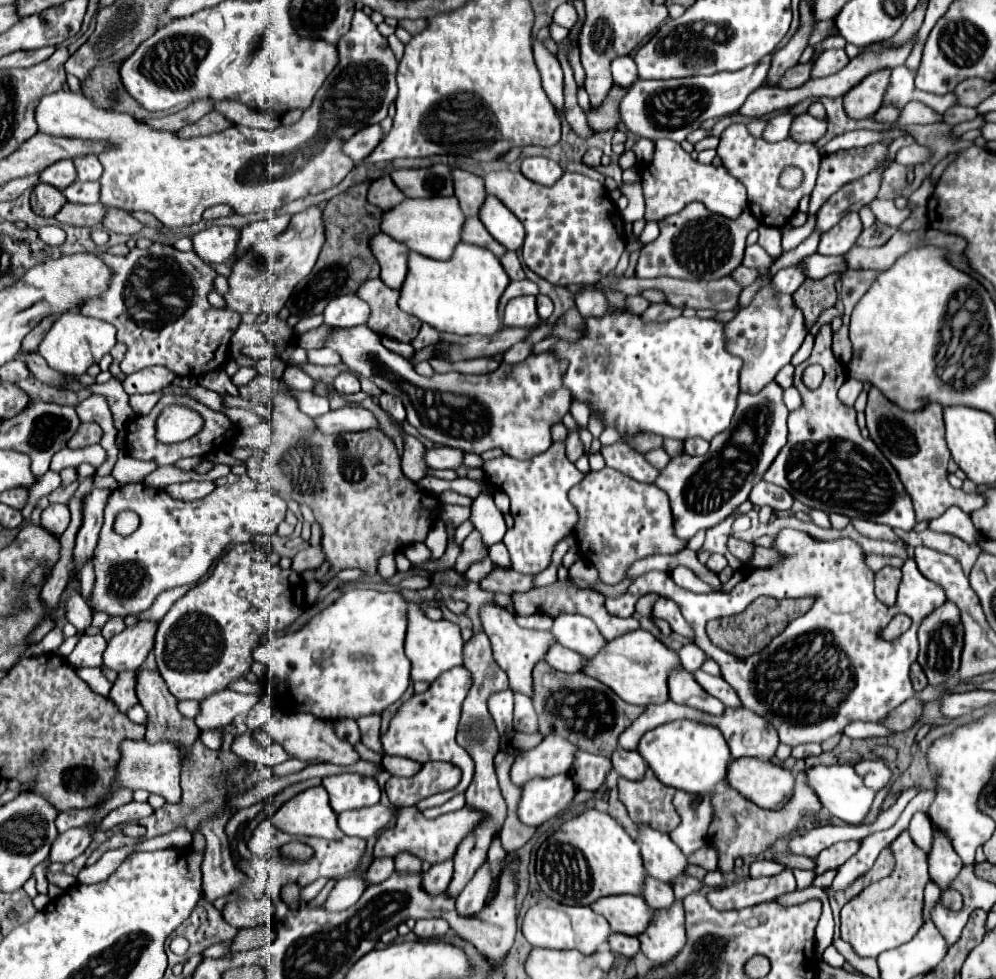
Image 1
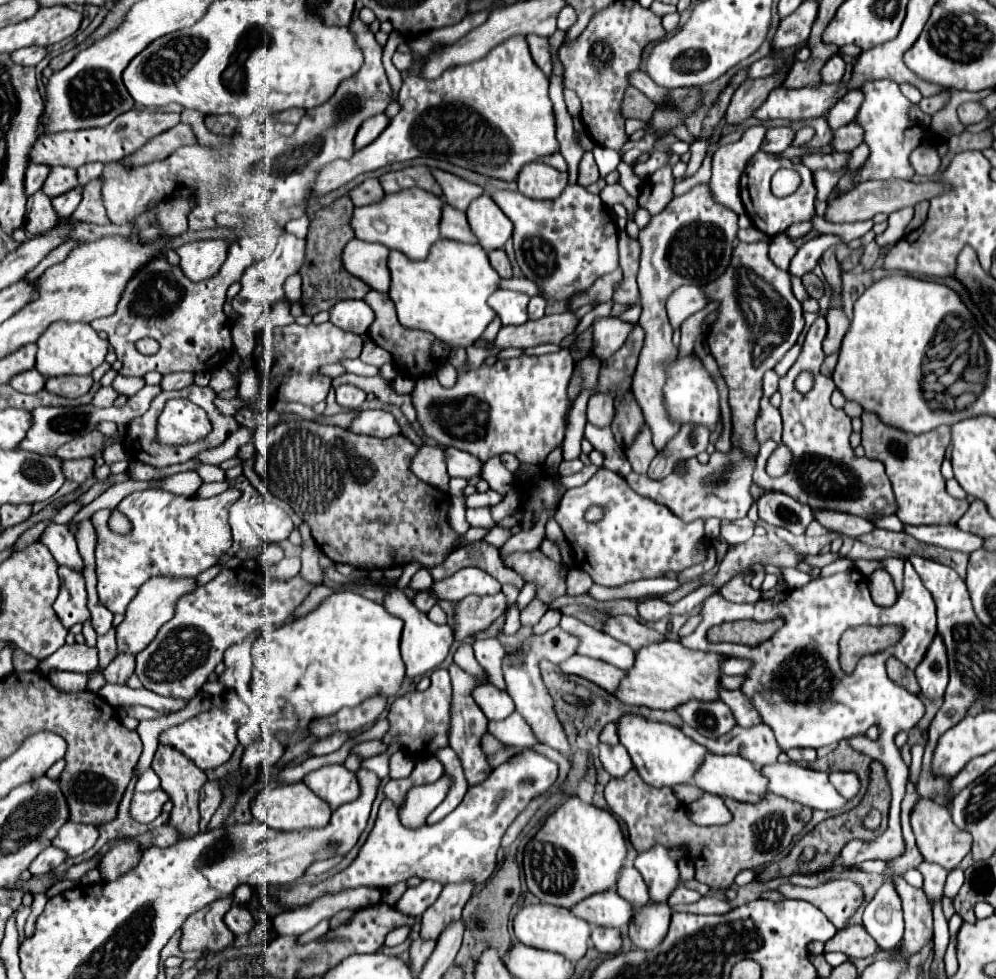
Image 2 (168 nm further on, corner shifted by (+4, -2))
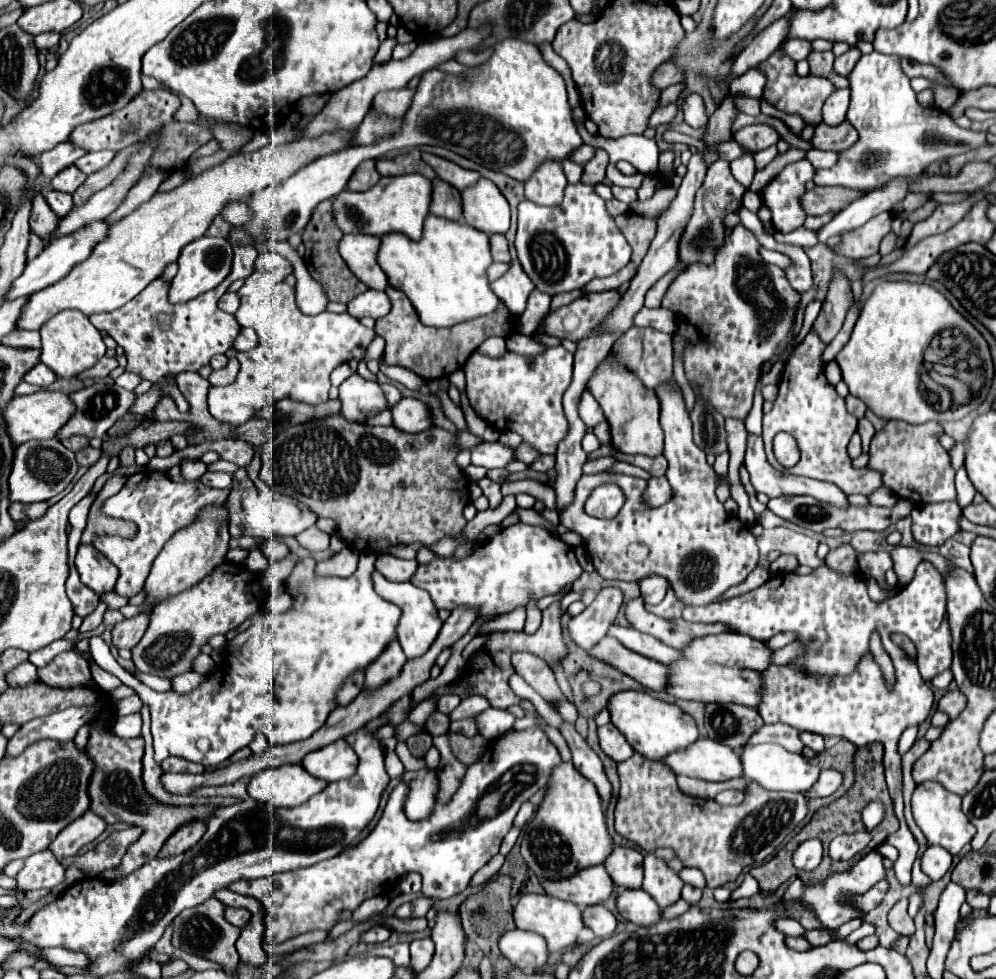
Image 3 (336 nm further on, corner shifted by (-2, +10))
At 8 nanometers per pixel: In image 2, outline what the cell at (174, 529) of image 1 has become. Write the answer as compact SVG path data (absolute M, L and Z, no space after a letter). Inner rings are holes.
M237 488L213 498L185 498L167 490L133 492L117 504L117 510L131 522L129 534L115 534L109 528L111 510L93 514L97 530L97 592L103 606L113 614L125 614L139 586L151 576L199 576L219 562L231 548L231 528L227 522L229 506L241 496Z

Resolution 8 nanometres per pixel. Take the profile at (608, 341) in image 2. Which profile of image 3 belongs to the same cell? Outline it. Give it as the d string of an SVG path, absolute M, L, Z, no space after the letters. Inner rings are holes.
M641 308L641 312L637 312L633 318L633 326L651 326L673 336L673 332L677 330L677 316L667 308Z

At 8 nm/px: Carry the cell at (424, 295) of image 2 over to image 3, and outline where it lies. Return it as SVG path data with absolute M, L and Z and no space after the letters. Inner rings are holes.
M433 214L427 216L423 238L419 242L407 240L403 234L387 234L381 238L379 248L379 266L387 274L389 284L405 292L425 326L437 328L485 316L499 308L501 300L495 296L487 280L487 268L491 262L487 234L469 224L451 222Z

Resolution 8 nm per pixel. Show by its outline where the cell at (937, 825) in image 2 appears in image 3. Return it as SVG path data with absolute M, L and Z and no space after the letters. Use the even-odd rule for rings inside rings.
M923 782L915 788L913 792L913 818L921 832L925 834L929 844L943 846L949 850L953 856L961 852L965 844L969 844L975 836L975 826L967 820L967 816L961 810L961 796L947 792L941 784L937 782Z

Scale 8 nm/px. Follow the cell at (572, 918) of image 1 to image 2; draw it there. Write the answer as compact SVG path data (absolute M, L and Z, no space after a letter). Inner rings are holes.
M537 904L537 906L523 906L519 910L519 914L513 920L513 932L525 946L557 952L565 956L569 962L577 962L587 952L591 926L585 920L573 916L567 908L553 908L551 904Z

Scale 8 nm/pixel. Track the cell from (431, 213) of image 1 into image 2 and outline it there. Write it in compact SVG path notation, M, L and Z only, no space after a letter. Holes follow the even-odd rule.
M407 188L403 192L385 194L379 202L367 204L353 210L351 228L355 238L365 242L379 242L389 250L399 250L411 260L423 260L429 254L429 248L439 240L439 220L441 220L443 200L421 192L421 188Z

